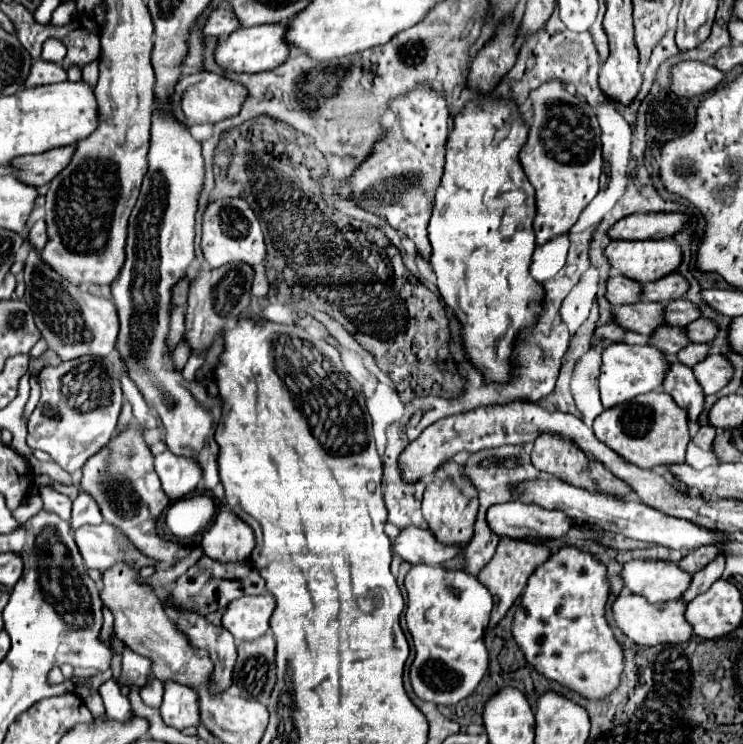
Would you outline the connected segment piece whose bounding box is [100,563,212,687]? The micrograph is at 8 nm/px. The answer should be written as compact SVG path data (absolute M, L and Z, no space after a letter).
M112 565L102 573L102 591L100 597L104 605L114 615L114 631L118 639L122 639L132 651L150 657L154 661L152 669L154 675L162 681L178 681L182 685L200 687L208 683L208 675L212 671L212 661L208 653L200 653L192 649L186 637L176 629L174 621L166 615L162 601L158 599L156 591L148 583L138 581L138 567L134 565Z

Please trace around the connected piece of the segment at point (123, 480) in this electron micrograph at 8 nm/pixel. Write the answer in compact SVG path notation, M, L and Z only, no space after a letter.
M126 429L112 437L102 451L86 461L80 483L82 489L96 499L104 521L122 529L122 533L142 555L164 563L166 567L174 565L174 555L186 545L156 535L156 519L170 505L170 499L160 487L160 479L154 471L154 455L144 443L142 429Z

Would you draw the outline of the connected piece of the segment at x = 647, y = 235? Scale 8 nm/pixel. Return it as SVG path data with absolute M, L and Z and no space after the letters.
M632 213L616 221L608 235L610 239L664 239L686 227L688 219L682 213Z

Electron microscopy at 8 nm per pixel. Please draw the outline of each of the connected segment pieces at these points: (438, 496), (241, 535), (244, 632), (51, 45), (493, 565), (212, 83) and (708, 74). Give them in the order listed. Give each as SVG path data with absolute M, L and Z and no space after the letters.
M456 461L442 463L434 471L434 477L436 479L430 481L424 491L424 501L422 501L424 519L428 521L432 533L436 535L436 539L440 543L456 545L464 551L464 547L468 545L468 541L472 539L472 533L474 533L474 521L478 515L478 489L470 481L470 477L466 477L464 465L460 465Z
M226 507L202 537L204 553L222 563L246 563L254 549L254 533Z
M270 593L256 597L240 597L232 601L222 617L222 625L242 641L254 641L268 631L270 615L276 607L276 599Z
M48 39L48 41L44 43L42 59L54 61L54 63L62 63L64 57L66 57L66 47L64 47L58 39Z
M512 541L512 543L500 543L492 561L488 565L482 567L482 571L478 573L478 581L492 593L492 597L496 599L494 601L494 609L490 613L490 623L488 623L488 633L498 625L500 619L504 619L504 615L508 613L508 609L512 607L512 603L516 601L516 597L524 591L526 587L526 581L528 577L536 571L538 565L542 565L546 559L548 559L550 551L548 547L544 545L532 545L532 543L518 543L518 541Z
M202 71L198 75L190 75L190 77L180 79L172 105L174 105L174 115L180 121L184 121L186 125L216 123L216 121L234 117L242 109L246 97L248 97L248 89L242 83L232 81L228 77L220 77L220 75L210 73L210 71Z
M680 61L670 69L670 89L680 97L694 97L714 89L724 73L702 61Z

